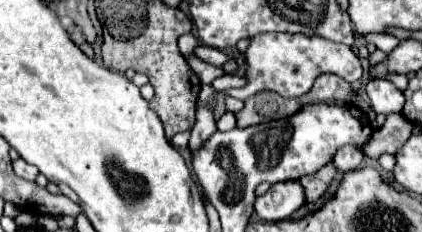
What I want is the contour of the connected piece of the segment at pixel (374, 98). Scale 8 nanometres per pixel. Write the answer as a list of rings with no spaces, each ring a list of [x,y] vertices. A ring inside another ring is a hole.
[[[369,80],[365,92],[371,108],[377,114],[393,114],[393,112],[401,112],[403,108],[403,102],[405,102],[403,92],[397,90],[387,80]]]

